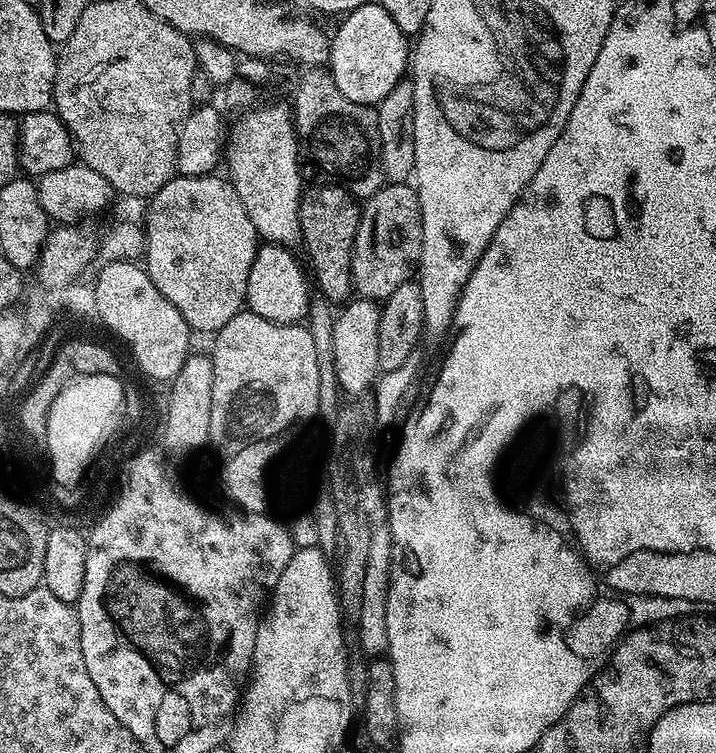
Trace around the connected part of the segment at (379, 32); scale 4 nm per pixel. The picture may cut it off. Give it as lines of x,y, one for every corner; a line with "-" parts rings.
366,2
358,6
354,11
347,13
339,24
340,29
336,33
332,32
330,36
331,52
328,64
334,82
338,90
342,90
346,98
350,98
350,102
379,105
380,100
386,98
386,94
390,94
390,90
394,90
394,86
398,86
400,80
405,79
406,69
410,64
409,37
405,36
402,30
398,30
398,22
394,22
394,18
386,14
386,10
379,2

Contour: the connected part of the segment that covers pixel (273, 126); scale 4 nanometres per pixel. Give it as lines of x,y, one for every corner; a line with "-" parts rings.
274,102
272,106
264,106
262,108
257,107
247,111
243,116
245,116
242,122
238,123
233,132
228,136
228,141
226,144
226,168
228,164
229,179
232,181
233,186
238,191
238,196
242,201
243,206
246,209
246,214
249,214
250,220
255,226
257,235
267,243
282,244
285,246
295,245
294,242
299,243
301,241
300,235
300,197
304,194
304,185
302,186
302,178
300,176
300,151
299,151
299,140
296,137
295,121
291,114
291,109
287,105
276,104
280,102

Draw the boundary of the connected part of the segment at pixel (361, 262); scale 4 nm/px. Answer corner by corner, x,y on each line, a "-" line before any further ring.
390,182
380,188
370,197
367,197
367,200
363,203
361,207
360,220
359,224
356,227
355,232
355,242
352,247
352,256
351,256
351,280
353,291
361,298
367,298
375,302
382,302
386,297
389,297
390,294
397,289
398,286
405,284
409,281
409,276
412,272
415,271
417,264
419,263
419,258
421,254
421,240
422,240
422,218
421,218
421,202
417,196
417,192
413,185
410,185
406,182

